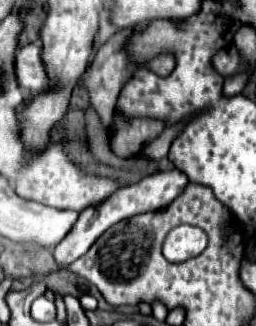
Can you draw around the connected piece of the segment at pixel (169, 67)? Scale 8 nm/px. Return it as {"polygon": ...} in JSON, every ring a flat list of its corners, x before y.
{"polygon":[[159,55,153,61,149,61,149,69,155,71,161,77,167,77,175,67,175,59,171,55]]}

